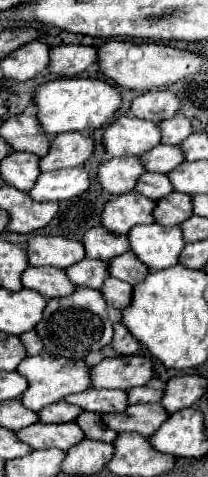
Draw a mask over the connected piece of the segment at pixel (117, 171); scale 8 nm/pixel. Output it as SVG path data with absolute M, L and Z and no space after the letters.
M127 156L127 158L109 158L103 160L97 168L97 178L103 188L103 192L119 192L127 194L135 188L135 182L139 174L143 174L143 166L139 158Z

